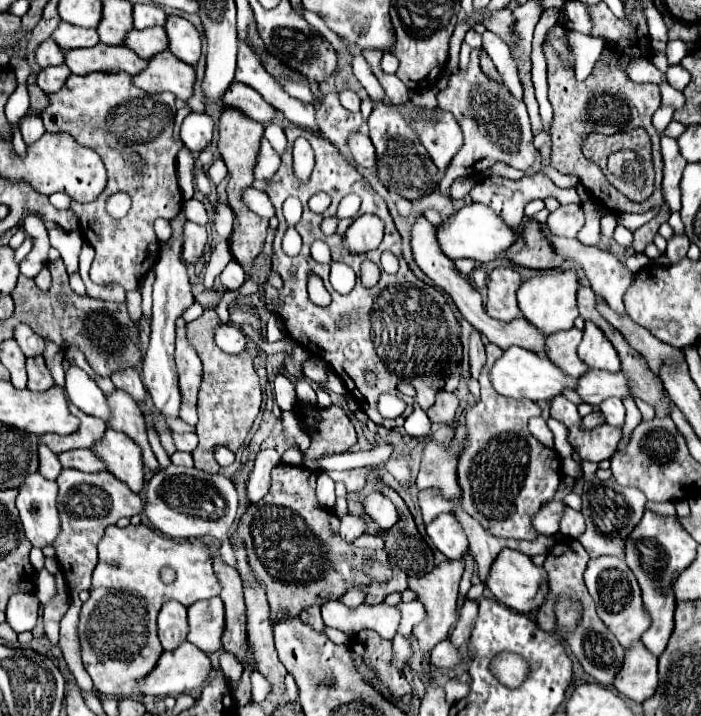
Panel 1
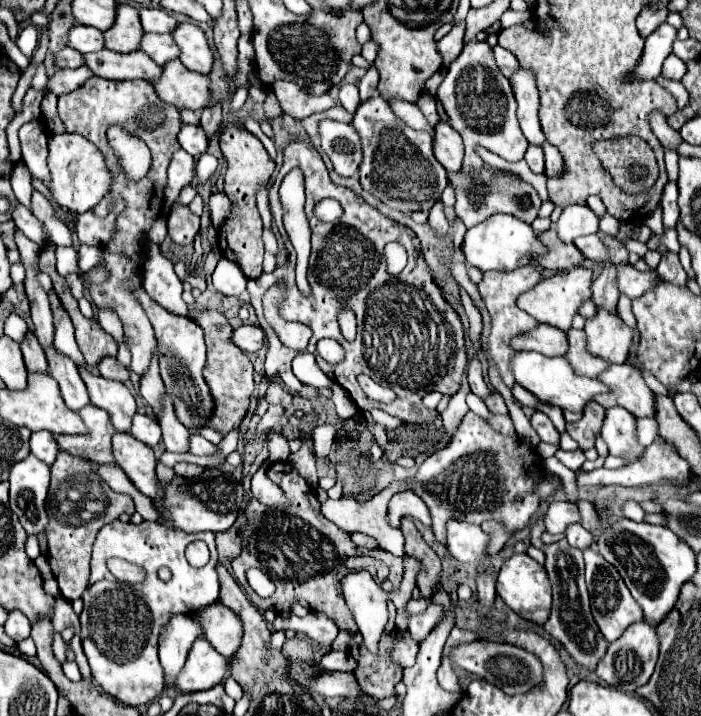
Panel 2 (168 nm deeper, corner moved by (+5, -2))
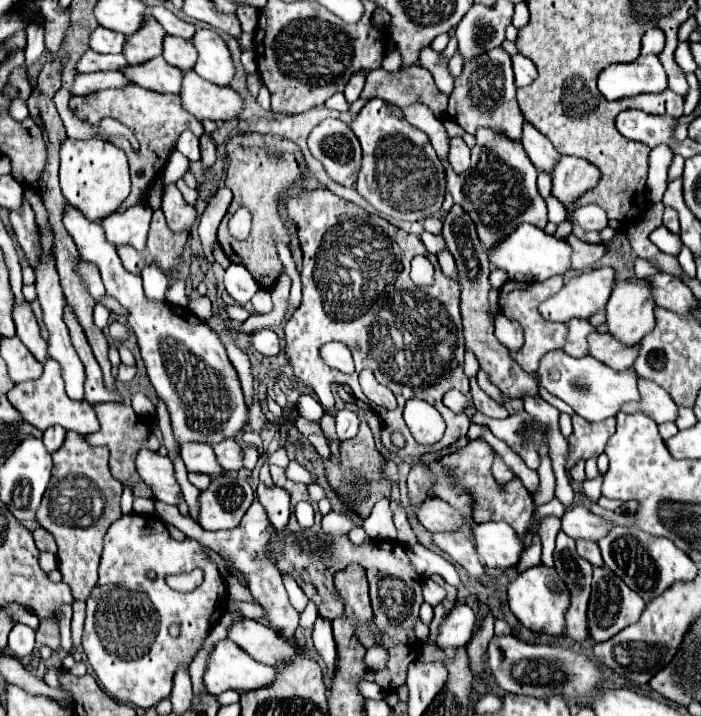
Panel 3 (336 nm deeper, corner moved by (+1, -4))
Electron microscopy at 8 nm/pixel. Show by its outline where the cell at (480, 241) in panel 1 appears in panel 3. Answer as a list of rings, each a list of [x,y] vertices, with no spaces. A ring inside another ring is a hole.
[[[533,224],[517,226],[517,230],[513,230],[509,236],[497,242],[497,246],[487,250],[487,258],[495,268],[505,270],[509,280],[517,282],[539,282],[543,278],[551,278],[553,274],[565,274],[571,268],[569,266],[571,250],[567,242],[545,234],[541,228]]]

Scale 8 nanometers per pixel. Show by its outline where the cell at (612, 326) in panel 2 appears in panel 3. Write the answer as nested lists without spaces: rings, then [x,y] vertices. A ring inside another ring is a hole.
[[[639,280],[615,282],[611,298],[605,306],[607,334],[623,346],[637,346],[641,338],[655,326],[653,300]]]

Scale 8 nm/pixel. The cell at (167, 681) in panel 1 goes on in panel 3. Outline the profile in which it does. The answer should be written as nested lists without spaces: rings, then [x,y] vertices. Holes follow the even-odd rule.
[[[221,640],[209,652],[203,682],[209,694],[225,690],[255,690],[273,680],[273,668],[255,662],[235,642]]]

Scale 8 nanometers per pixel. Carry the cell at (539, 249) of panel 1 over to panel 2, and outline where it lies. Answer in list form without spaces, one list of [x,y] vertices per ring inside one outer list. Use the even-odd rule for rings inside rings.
[[[551,228],[539,234],[539,240],[549,248],[545,256],[537,258],[537,264],[549,270],[571,270],[577,264],[585,262],[585,256],[579,252],[575,244],[565,244],[559,240],[557,232]]]

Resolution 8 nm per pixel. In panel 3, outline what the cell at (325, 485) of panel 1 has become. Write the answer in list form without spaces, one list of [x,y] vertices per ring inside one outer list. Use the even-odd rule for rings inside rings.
[[[339,410],[335,414],[335,420],[337,420],[337,436],[339,440],[349,440],[357,434],[357,426],[359,426],[359,418],[355,412],[351,410]]]

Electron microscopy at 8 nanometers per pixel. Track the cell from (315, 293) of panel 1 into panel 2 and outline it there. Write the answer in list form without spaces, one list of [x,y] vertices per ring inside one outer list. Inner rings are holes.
[[[299,168],[291,170],[279,188],[279,198],[283,206],[283,224],[291,238],[291,244],[297,252],[297,286],[303,294],[311,294],[307,282],[307,266],[309,266],[309,222],[305,216],[305,188],[303,188],[303,174]]]

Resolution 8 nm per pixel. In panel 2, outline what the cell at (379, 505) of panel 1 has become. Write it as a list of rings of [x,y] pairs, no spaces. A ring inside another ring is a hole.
[[[399,492],[389,502],[389,522],[399,528],[399,520],[403,516],[411,516],[425,526],[431,526],[431,516],[427,504],[415,492]]]

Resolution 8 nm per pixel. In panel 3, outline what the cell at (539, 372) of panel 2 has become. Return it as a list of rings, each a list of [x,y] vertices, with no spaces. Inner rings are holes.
[[[563,350],[547,352],[541,358],[537,368],[537,378],[547,392],[567,402],[575,410],[575,414],[583,416],[589,422],[601,422],[609,416],[615,416],[623,402],[631,402],[639,398],[635,370],[629,368],[623,372],[615,372],[609,370],[607,366],[601,366],[601,362],[597,362],[595,358],[589,356],[571,358]]]

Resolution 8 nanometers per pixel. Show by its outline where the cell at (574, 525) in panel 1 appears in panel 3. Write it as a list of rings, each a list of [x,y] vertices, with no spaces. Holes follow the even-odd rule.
[[[579,538],[579,540],[577,540],[577,554],[579,554],[581,558],[589,560],[593,566],[601,566],[601,564],[603,564],[597,542],[589,542],[589,540]]]

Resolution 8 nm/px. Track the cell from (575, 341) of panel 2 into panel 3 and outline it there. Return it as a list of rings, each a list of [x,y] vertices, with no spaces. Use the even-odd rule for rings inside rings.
[[[591,332],[587,336],[587,344],[589,344],[589,356],[593,356],[595,360],[603,362],[605,366],[617,372],[627,370],[635,362],[639,350],[639,346],[625,348],[619,342],[613,342],[609,334],[601,334],[601,332]]]

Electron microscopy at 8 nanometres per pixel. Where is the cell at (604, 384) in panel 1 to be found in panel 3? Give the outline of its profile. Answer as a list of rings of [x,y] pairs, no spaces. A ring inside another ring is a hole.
[[[637,378],[637,390],[641,394],[641,400],[623,404],[621,412],[629,412],[629,414],[643,412],[649,418],[653,418],[657,424],[675,422],[677,404],[673,402],[673,398],[661,386],[645,380],[645,378]]]

